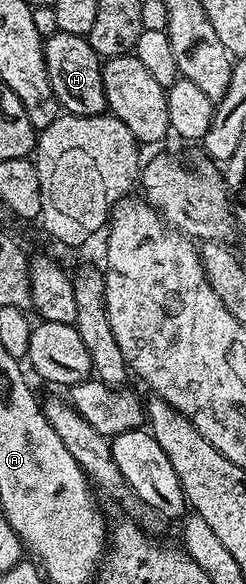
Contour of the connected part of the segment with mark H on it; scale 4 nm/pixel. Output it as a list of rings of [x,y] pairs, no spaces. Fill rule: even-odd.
[[[58,31],[44,41],[44,61],[54,98],[65,113],[78,116],[103,116],[108,112],[106,86],[102,84],[102,57],[90,46],[88,37]]]

